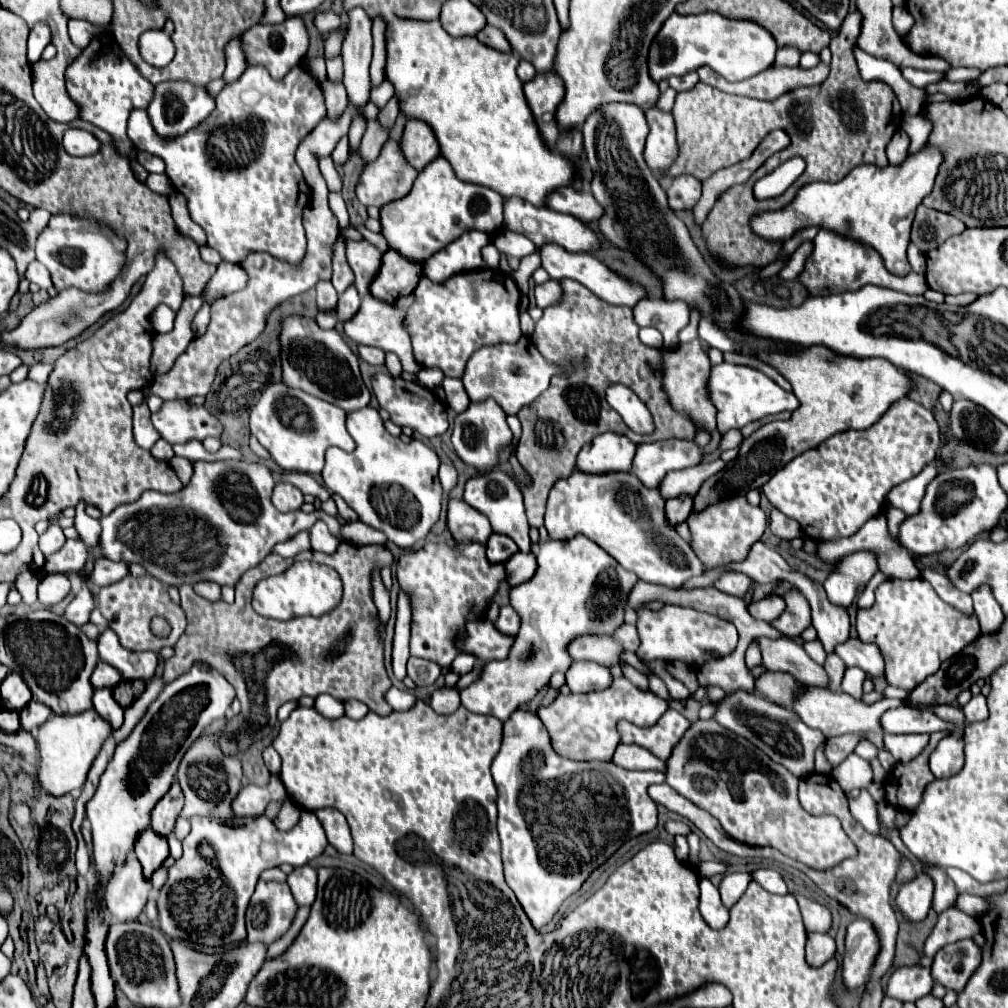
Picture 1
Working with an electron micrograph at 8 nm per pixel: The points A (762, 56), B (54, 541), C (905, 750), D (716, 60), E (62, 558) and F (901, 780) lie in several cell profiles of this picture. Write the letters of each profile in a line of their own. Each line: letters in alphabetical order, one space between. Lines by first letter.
A D
B
C
E
F

